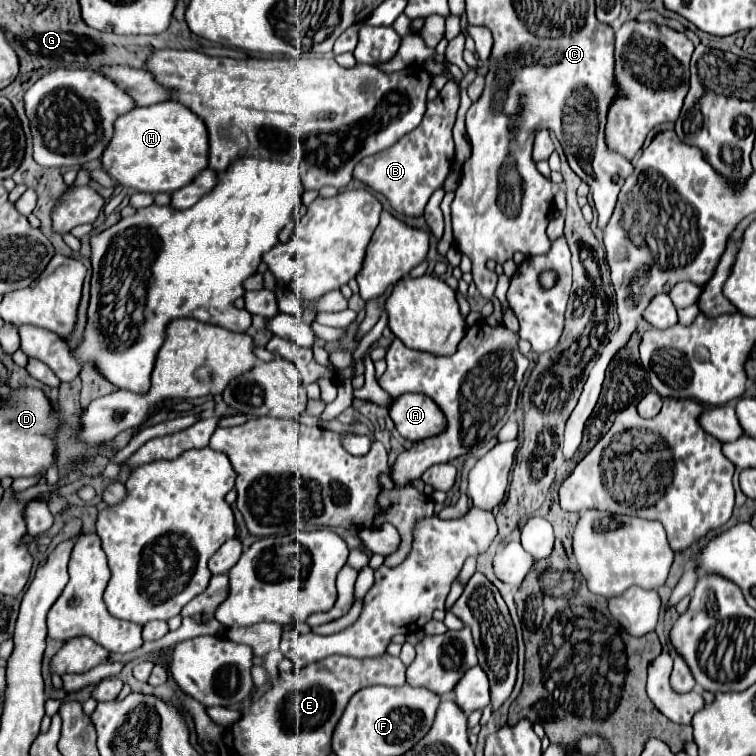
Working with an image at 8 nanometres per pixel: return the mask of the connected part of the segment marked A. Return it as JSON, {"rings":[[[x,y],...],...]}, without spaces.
{"rings":[[[403,393],[393,397],[389,415],[401,437],[409,441],[421,441],[445,429],[445,417],[441,409],[427,395]]]}

